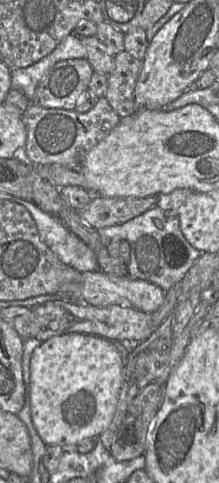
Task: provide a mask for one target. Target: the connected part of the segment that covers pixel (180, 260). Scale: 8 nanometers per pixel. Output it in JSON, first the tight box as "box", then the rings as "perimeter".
{"box":[97,207,201,292],"perimeter":[[[153,207],[123,224],[97,230],[106,246],[114,239],[129,242],[131,252],[127,264],[128,276],[153,283],[165,292],[182,281],[201,255],[181,232],[179,218],[166,217],[159,207]]]}

